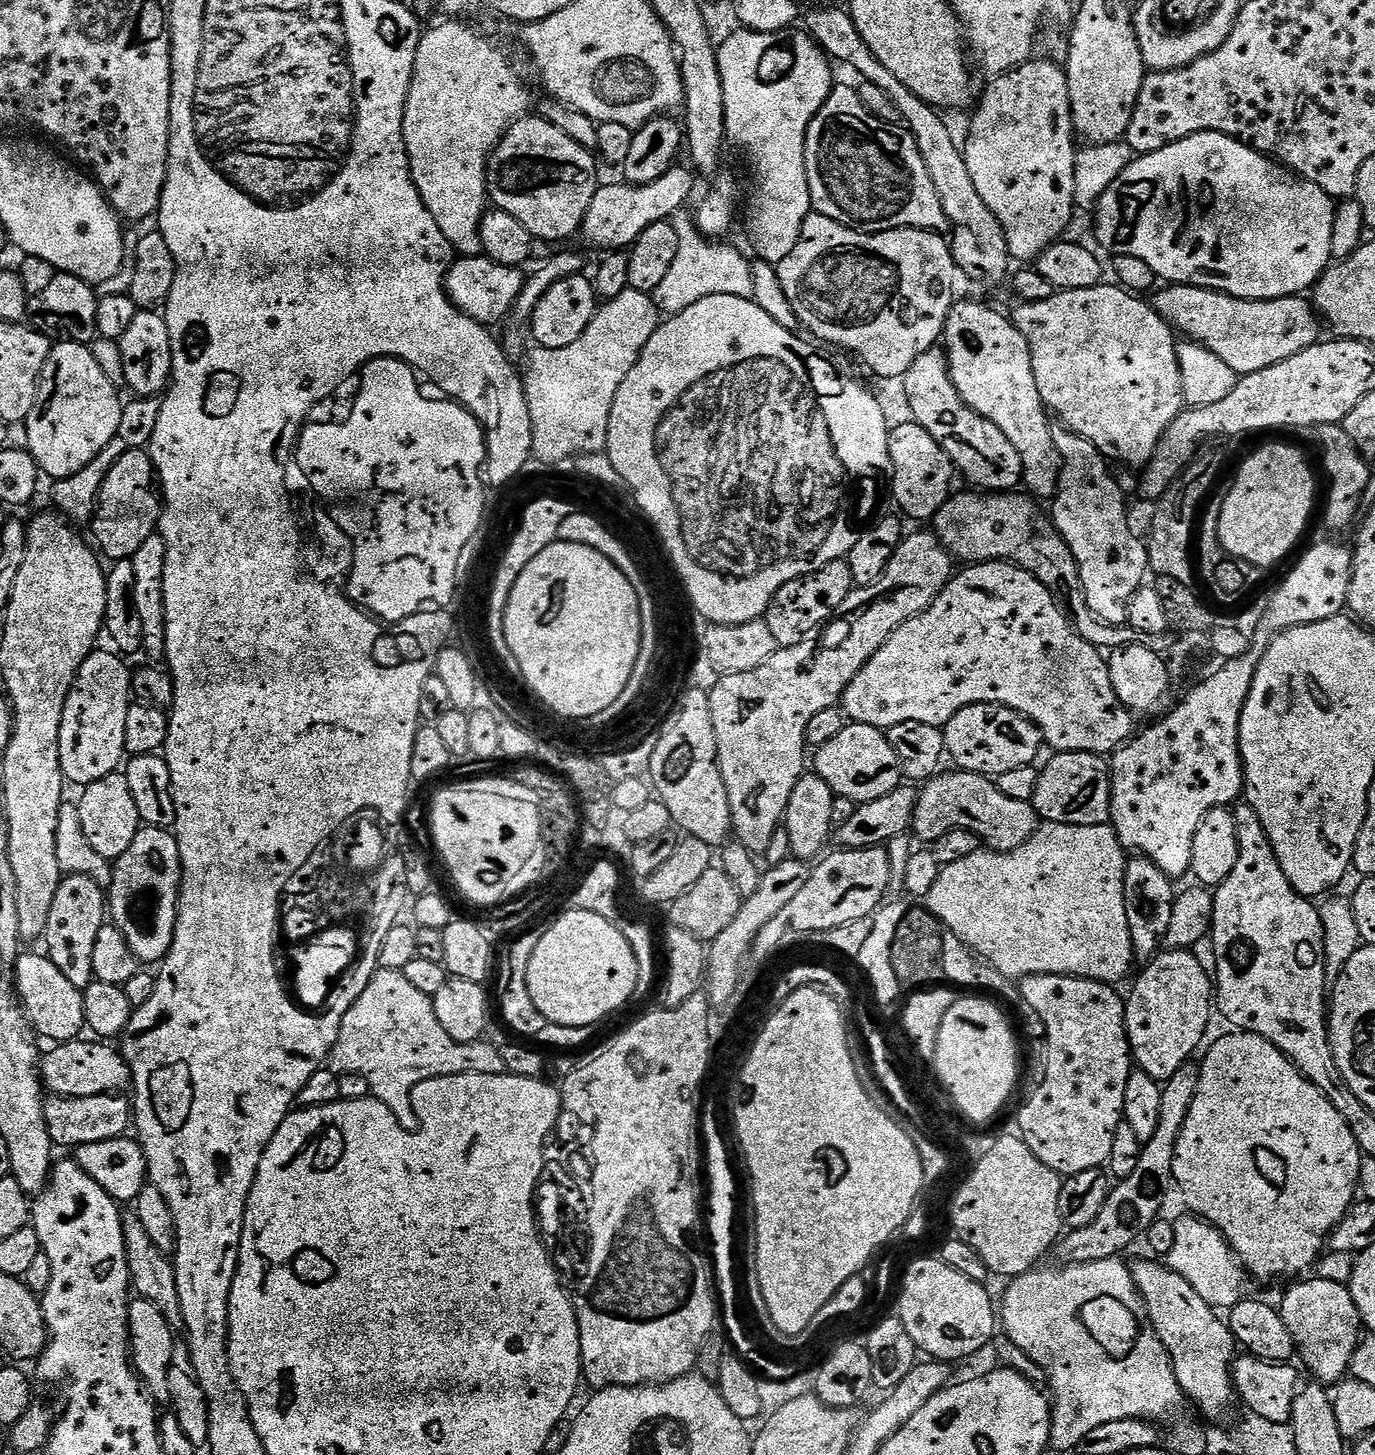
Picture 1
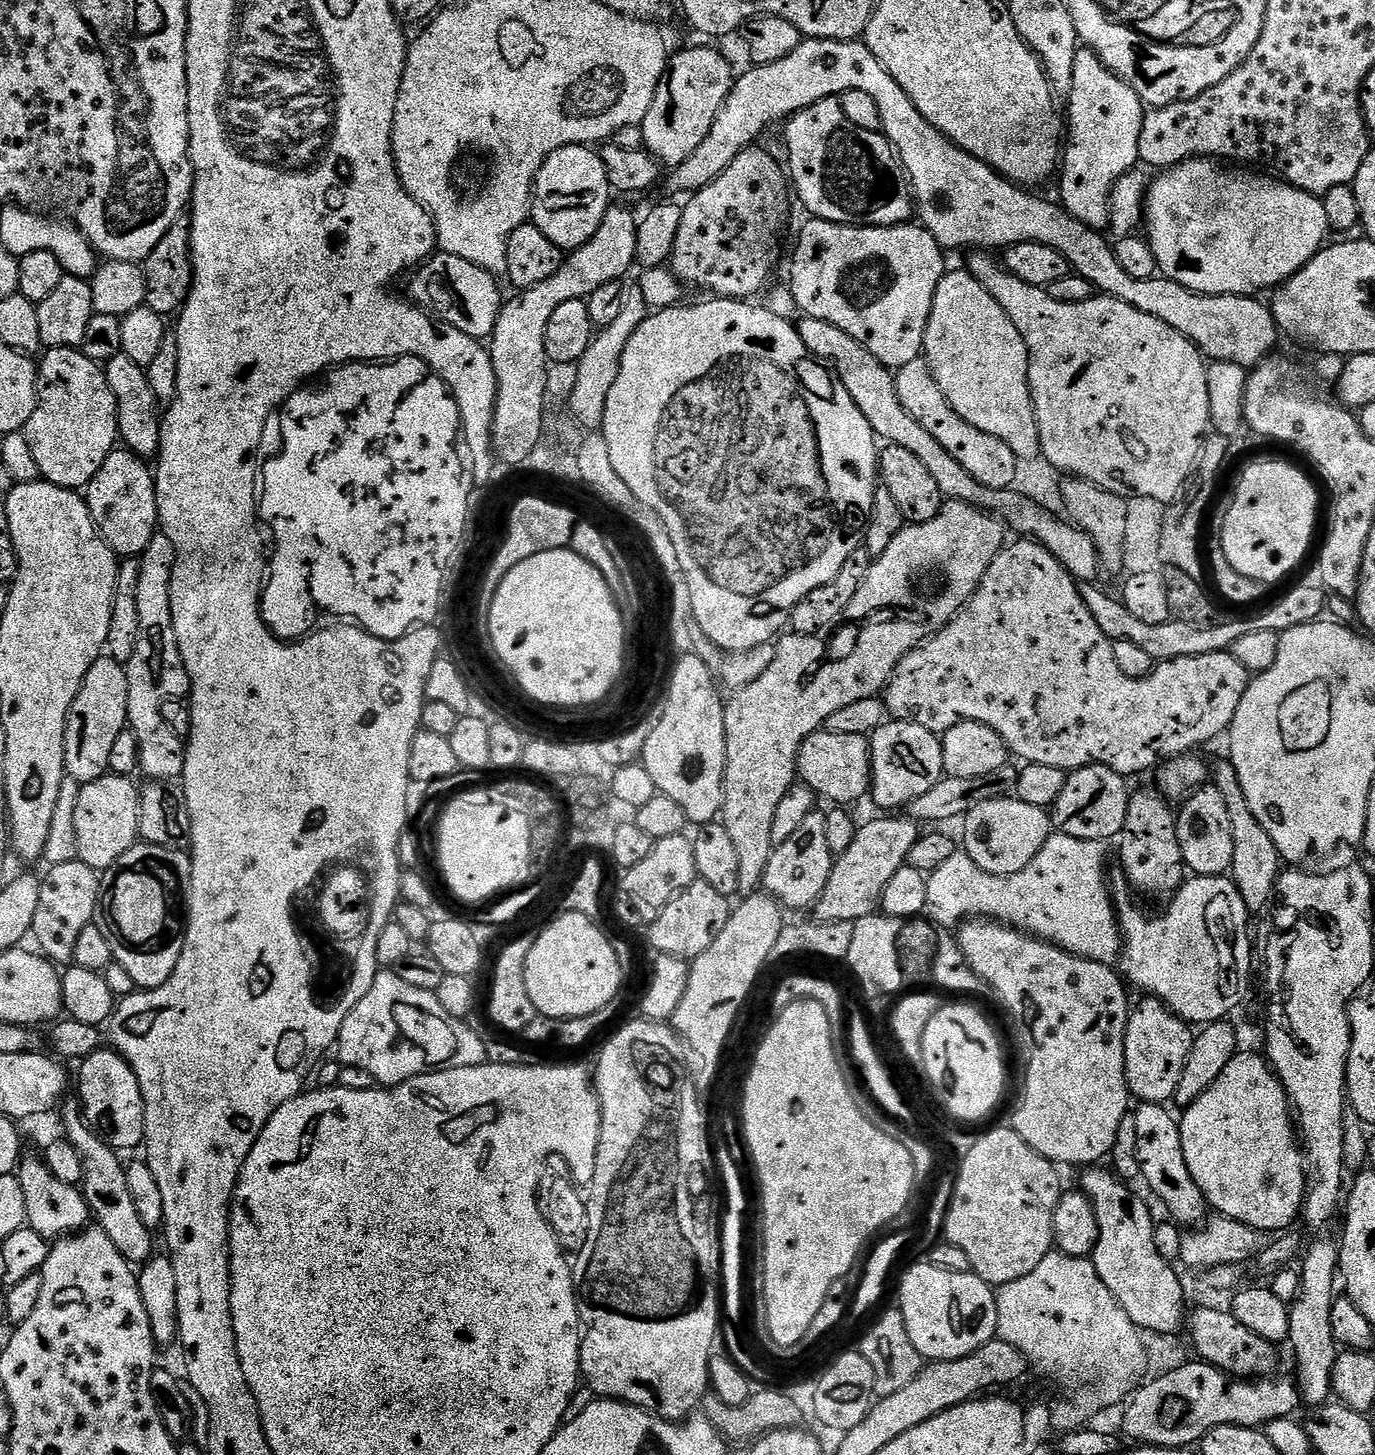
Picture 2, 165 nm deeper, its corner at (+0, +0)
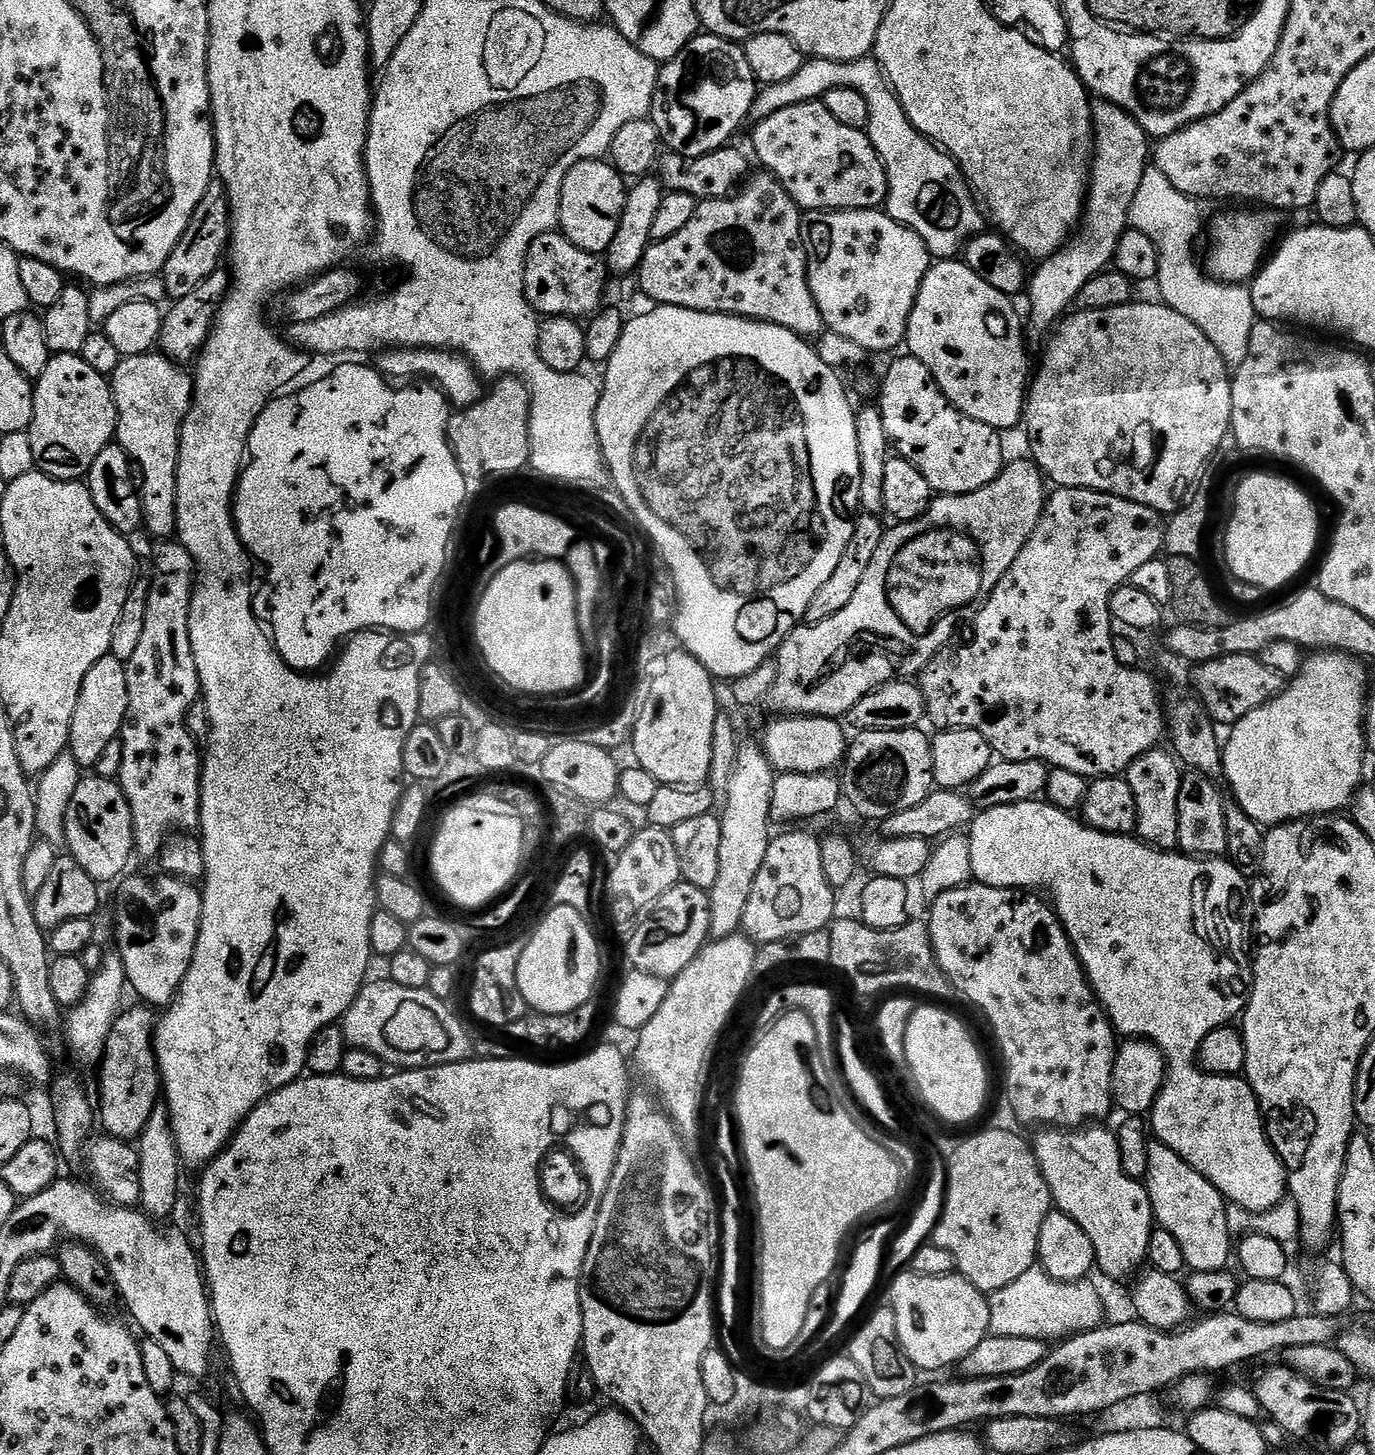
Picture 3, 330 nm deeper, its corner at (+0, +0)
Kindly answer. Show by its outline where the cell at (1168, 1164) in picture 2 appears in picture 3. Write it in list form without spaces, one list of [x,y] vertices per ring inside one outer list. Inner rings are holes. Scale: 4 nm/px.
[[[1153,1139],[1148,1145],[1148,1153],[1150,1159],[1146,1162],[1146,1174],[1143,1181],[1151,1200],[1155,1223],[1177,1239],[1179,1246],[1182,1248],[1185,1265],[1191,1271],[1223,1271],[1228,1260],[1231,1261],[1234,1248],[1234,1238],[1229,1230],[1229,1222],[1226,1221],[1227,1200],[1208,1179],[1202,1178],[1191,1166],[1186,1162],[1182,1162],[1182,1158],[1178,1158],[1178,1154],[1174,1154],[1174,1150],[1170,1150],[1170,1146],[1166,1146],[1162,1141]]]

